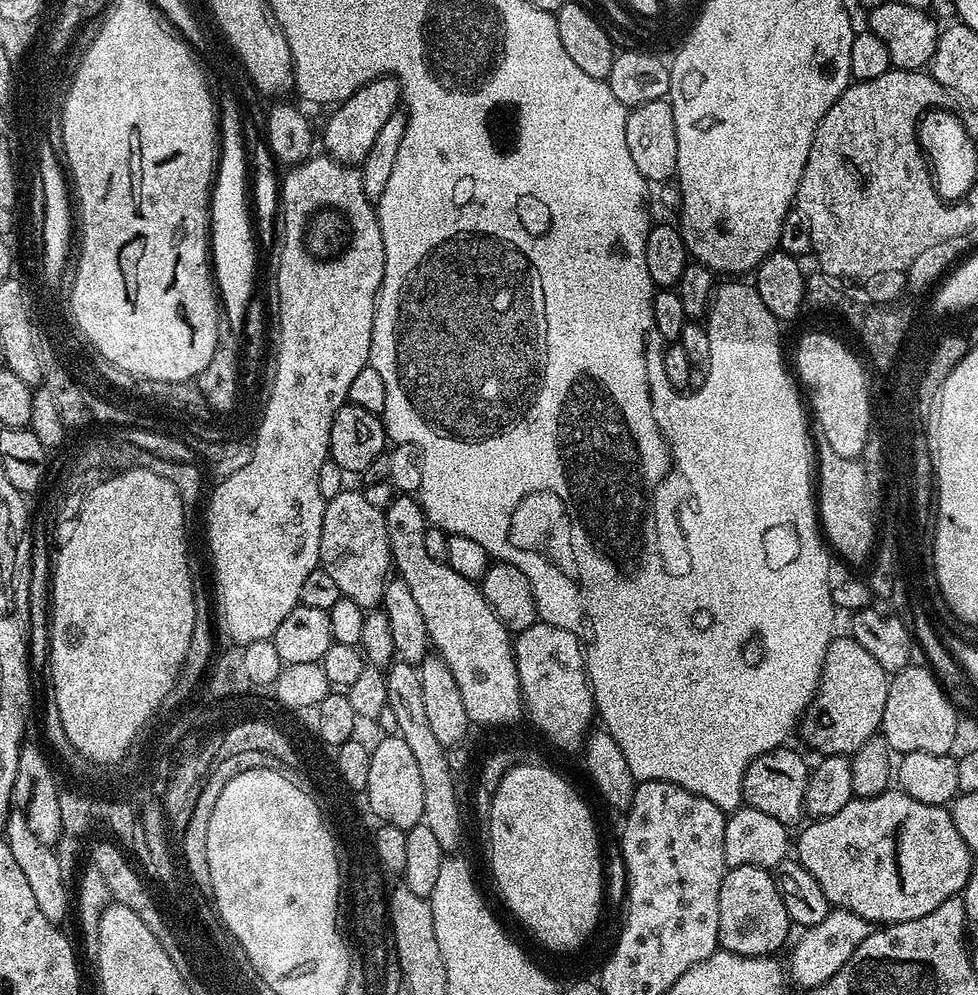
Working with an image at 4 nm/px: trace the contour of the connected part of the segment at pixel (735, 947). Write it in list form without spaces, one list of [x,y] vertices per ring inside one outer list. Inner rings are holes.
[[[738,866],[725,871],[722,890],[718,894],[718,938],[719,947],[723,951],[739,956],[772,956],[784,943],[789,943],[788,928],[790,929],[790,921],[786,914],[786,906],[782,906],[782,894],[778,894],[776,877],[769,869]]]

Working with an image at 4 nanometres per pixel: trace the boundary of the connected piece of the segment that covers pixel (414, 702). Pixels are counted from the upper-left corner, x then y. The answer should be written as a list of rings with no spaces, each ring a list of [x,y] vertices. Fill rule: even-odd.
[[[396,662],[386,672],[387,711],[394,714],[395,731],[410,746],[418,765],[418,775],[422,777],[423,824],[438,838],[438,846],[446,850],[456,850],[460,844],[460,800],[456,797],[457,777],[452,775],[448,761],[448,748],[438,742],[426,718],[422,699],[422,682],[417,665]]]

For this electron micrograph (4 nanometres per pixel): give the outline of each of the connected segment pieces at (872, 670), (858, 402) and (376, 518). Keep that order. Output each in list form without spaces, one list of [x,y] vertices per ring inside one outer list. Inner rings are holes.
[[[837,635],[832,644],[826,650],[826,658],[822,666],[820,684],[816,688],[816,694],[812,703],[808,705],[804,715],[800,717],[798,736],[801,736],[814,751],[825,756],[851,757],[871,736],[877,735],[882,722],[882,710],[886,710],[886,690],[890,674],[878,666],[874,659],[859,642],[852,639],[851,635]]]
[[[808,330],[804,334],[800,345],[796,348],[794,372],[799,383],[804,388],[808,387],[806,400],[810,405],[815,427],[816,424],[820,427],[819,435],[824,436],[826,442],[830,442],[830,446],[834,446],[835,452],[844,452],[844,456],[852,456],[852,452],[860,452],[860,444],[864,444],[864,428],[868,428],[868,400],[864,400],[864,392],[868,389],[867,382],[863,376],[859,375],[861,367],[856,368],[856,359],[852,360],[852,356],[849,355],[851,348],[847,343],[839,341],[836,337],[829,339],[829,335],[822,330],[817,332]]]
[[[345,490],[325,503],[320,567],[326,570],[326,574],[330,574],[330,578],[334,578],[341,596],[358,602],[358,606],[365,610],[375,609],[383,601],[384,587],[388,585],[394,568],[390,538],[386,538],[383,511],[370,506],[363,491]]]

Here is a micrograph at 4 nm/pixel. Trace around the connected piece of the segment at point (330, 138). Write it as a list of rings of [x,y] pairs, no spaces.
[[[381,74],[365,79],[355,92],[331,109],[332,117],[324,124],[323,151],[342,164],[363,164],[366,154],[370,154],[370,146],[374,146],[374,138],[378,138],[378,130],[382,130],[386,118],[397,112],[401,104],[400,81],[395,76]]]

